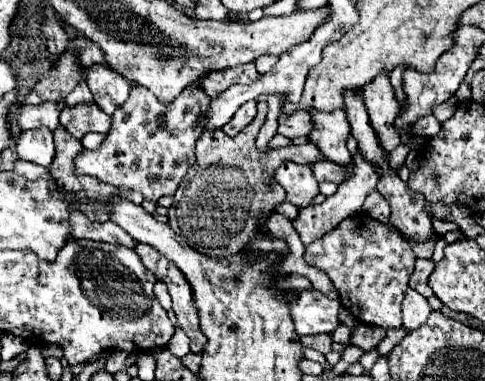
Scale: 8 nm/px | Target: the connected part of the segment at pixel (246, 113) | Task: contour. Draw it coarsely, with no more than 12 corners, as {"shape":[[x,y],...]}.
{"shape":[[250,100],[236,110],[222,130],[236,136],[256,116],[256,100]]}

